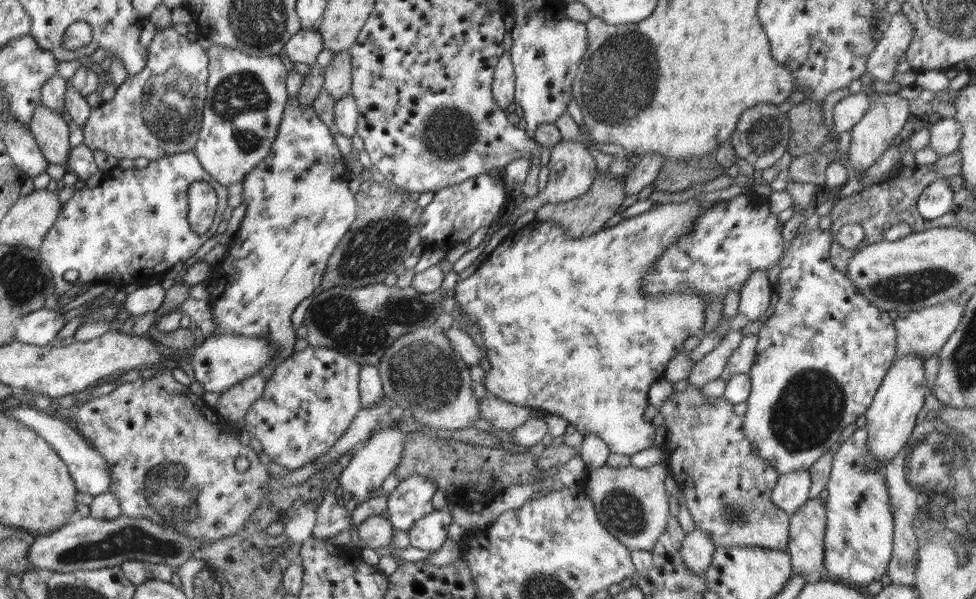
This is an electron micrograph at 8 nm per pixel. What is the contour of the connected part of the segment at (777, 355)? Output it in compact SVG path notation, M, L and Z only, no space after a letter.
M807 229L806 233L799 235L786 247L783 257L779 260L780 274L777 280L774 292L778 294L778 302L774 313L764 319L762 327L757 335L756 356L752 363L751 370L748 374L751 380L751 391L747 398L747 411L743 414L744 430L748 440L752 443L753 449L757 450L762 458L768 464L776 469L778 474L791 473L792 471L807 471L813 462L816 462L822 454L829 452L834 442L838 441L838 437L842 434L842 430L850 424L856 422L858 416L865 414L866 409L873 401L874 395L892 366L893 360L896 358L896 337L897 332L893 326L893 320L888 315L888 311L883 311L875 304L866 300L862 294L858 294L858 290L854 288L854 283L830 262L830 247L832 242L829 231L816 229Z

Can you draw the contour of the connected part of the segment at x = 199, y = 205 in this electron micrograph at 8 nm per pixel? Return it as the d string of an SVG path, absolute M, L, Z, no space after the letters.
M200 180L188 186L189 213L187 220L198 235L213 226L217 211L217 194L214 186Z

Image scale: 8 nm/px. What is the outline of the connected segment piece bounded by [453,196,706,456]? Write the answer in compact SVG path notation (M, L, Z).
M692 197L682 203L660 203L654 205L648 211L629 217L620 221L613 227L600 229L591 235L584 235L580 238L570 238L564 229L554 221L538 221L536 218L528 222L520 229L513 229L510 234L488 255L486 260L468 278L458 280L455 285L455 304L460 308L461 314L473 320L484 340L483 349L490 366L486 369L483 385L488 395L515 404L516 406L534 407L547 411L552 415L560 415L569 424L573 424L578 432L583 435L595 434L607 445L611 452L630 456L652 446L656 427L650 421L644 419L643 414L649 405L647 391L653 382L664 376L666 365L677 354L683 351L684 342L690 336L703 336L705 300L698 294L692 292L676 292L676 294L664 294L658 298L646 298L640 294L640 287L643 286L643 278L655 265L655 262L662 256L662 253L671 245L682 238L687 230L691 229L693 222L701 214L705 206L698 199Z

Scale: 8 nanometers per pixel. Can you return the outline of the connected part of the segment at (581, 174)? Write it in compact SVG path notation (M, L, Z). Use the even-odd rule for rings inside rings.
M560 139L552 148L552 156L550 163L546 170L550 171L548 174L548 181L545 188L538 192L535 197L528 197L520 206L519 209L514 209L508 218L505 227L514 227L518 215L522 215L529 210L538 210L545 204L556 204L561 202L568 202L578 197L581 197L592 184L596 176L596 162L590 155L589 150L585 144L580 141L573 141L569 139Z

